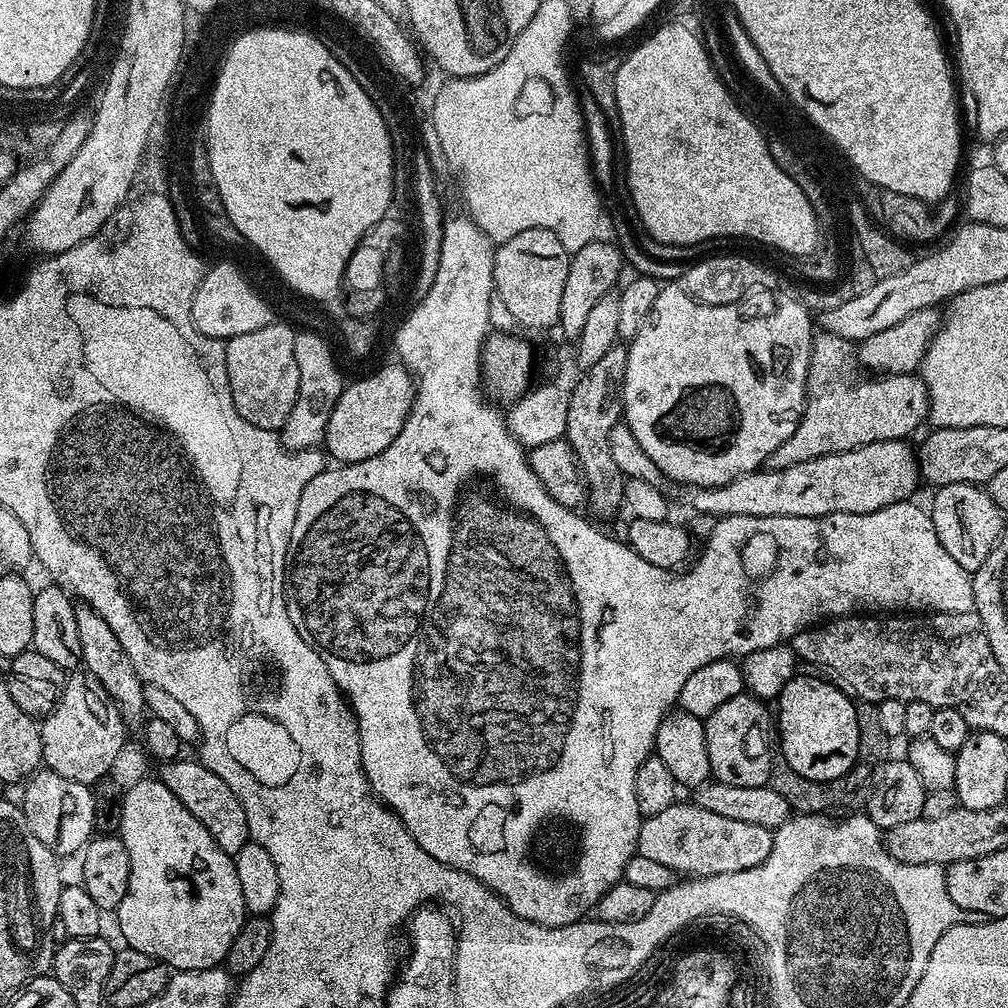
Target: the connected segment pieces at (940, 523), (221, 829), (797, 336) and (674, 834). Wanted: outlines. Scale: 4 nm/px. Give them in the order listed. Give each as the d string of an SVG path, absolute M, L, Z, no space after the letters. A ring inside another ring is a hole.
M947 484L936 488L936 497L932 500L930 515L938 542L946 546L946 554L962 566L969 574L974 574L986 562L990 550L1000 541L1000 535L1006 531L1006 518L994 506L990 494L983 487L970 484Z
M184 759L161 763L158 778L176 795L178 802L182 802L182 806L186 806L186 810L190 810L190 814L194 814L194 818L198 818L206 830L210 830L210 838L218 842L220 849L227 856L236 857L238 850L250 842L246 810L242 810L242 802L238 802L234 790L230 790L230 786L226 786L226 782L222 782L222 778L201 764L199 759Z
M668 282L661 287L658 294L658 302L654 302L654 310L650 310L650 318L646 318L646 322L642 322L642 330L638 330L638 334L627 345L628 357L626 358L626 374L624 375L624 386L622 389L622 399L624 402L624 411L622 413L623 423L627 424L630 430L633 431L634 437L637 438L638 443L642 446L642 450L650 456L651 462L657 464L661 477L673 480L676 484L689 484L689 489L704 489L722 487L724 484L734 482L740 476L745 476L747 472L755 472L767 461L770 454L774 454L774 450L778 450L778 446L782 446L782 442L786 442L786 438L790 438L793 428L800 423L800 418L804 414L804 406L806 403L806 393L808 391L808 367L810 366L810 354L812 353L812 337L814 335L814 316L811 311L808 311L806 306L799 305L791 298L783 298L779 301L780 305L777 306L773 312L768 312L765 316L759 316L758 313L743 312L741 305L704 305L692 299L684 291L683 287L676 282Z
M677 802L662 810L662 814L641 819L636 850L642 858L650 858L684 878L734 874L766 862L773 835L773 829L766 825L722 818L710 814L710 810L702 810L694 802Z

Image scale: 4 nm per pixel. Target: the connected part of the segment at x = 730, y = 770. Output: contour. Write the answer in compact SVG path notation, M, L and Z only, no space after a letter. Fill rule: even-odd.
M741 694L722 703L718 710L704 720L706 754L710 754L712 776L730 786L762 787L772 779L772 752L774 756L774 716L768 713L769 705L751 694Z

